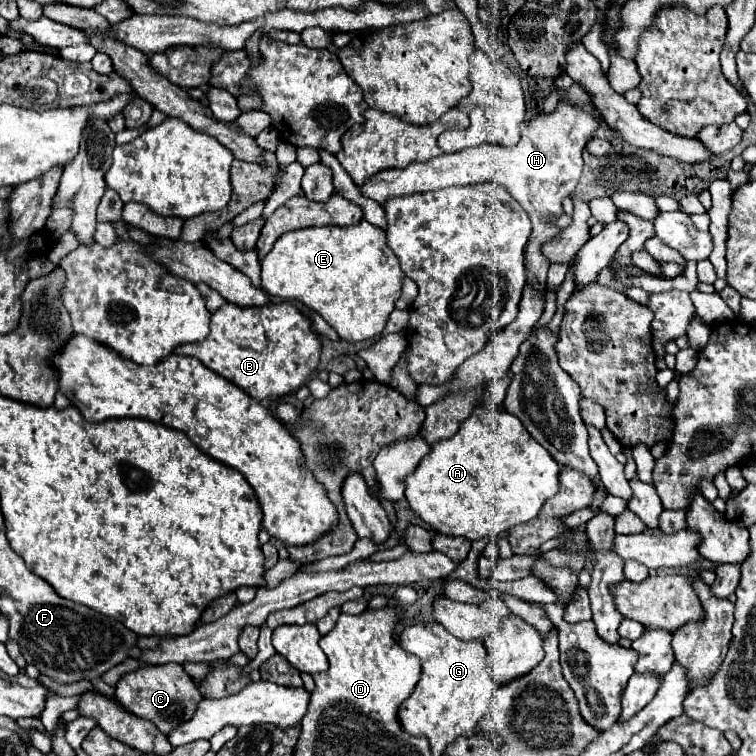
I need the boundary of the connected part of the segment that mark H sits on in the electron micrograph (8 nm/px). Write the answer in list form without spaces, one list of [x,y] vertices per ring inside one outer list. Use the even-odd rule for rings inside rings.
[[[574,83],[566,91],[566,99],[570,103],[558,103],[554,113],[538,115],[528,121],[526,129],[522,131],[522,139],[514,147],[480,145],[464,149],[460,153],[434,157],[428,163],[412,163],[404,169],[382,171],[366,179],[366,183],[360,187],[360,193],[382,205],[390,197],[438,191],[446,187],[478,185],[482,181],[498,181],[508,189],[508,193],[524,207],[524,211],[532,219],[526,263],[532,277],[530,285],[538,291],[544,291],[548,261],[542,255],[542,245],[560,235],[560,229],[550,225],[548,217],[562,215],[562,199],[574,191],[582,173],[582,149],[592,137],[592,133],[600,127],[600,119],[592,115],[594,105],[590,101],[590,95],[578,83]]]

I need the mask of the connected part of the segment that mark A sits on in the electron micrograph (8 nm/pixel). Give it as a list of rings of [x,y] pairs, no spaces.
[[[474,407],[472,415],[460,425],[458,433],[432,445],[432,451],[418,463],[406,479],[406,499],[412,511],[442,535],[460,535],[470,541],[484,537],[496,539],[502,531],[534,519],[550,495],[558,491],[558,463],[550,453],[528,435],[524,425],[508,411],[488,411]]]

